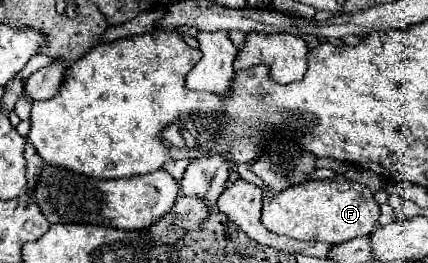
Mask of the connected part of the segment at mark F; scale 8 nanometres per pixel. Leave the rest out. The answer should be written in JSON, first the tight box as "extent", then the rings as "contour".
{"extent":[262,175,380,244],"contour":[[[342,175],[288,186],[274,198],[264,200],[262,206],[262,224],[270,232],[296,240],[318,240],[328,244],[342,244],[352,238],[372,234],[378,224],[378,216],[380,206],[374,200],[374,194],[364,184],[347,180]]]}

